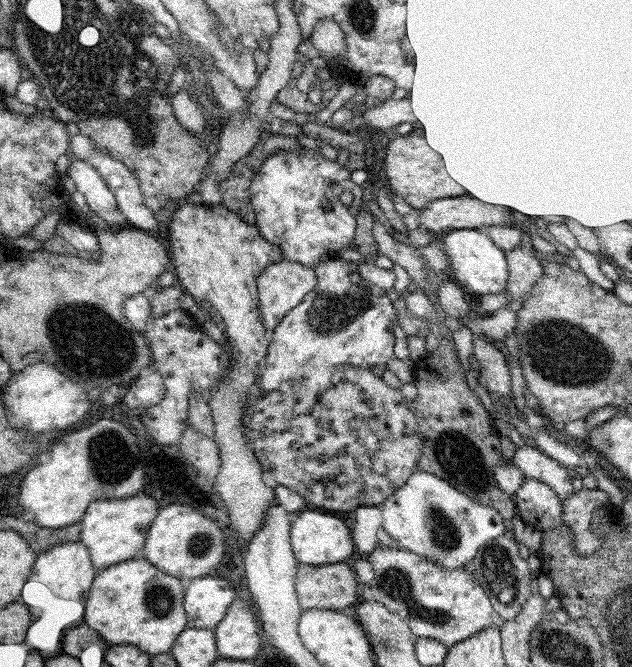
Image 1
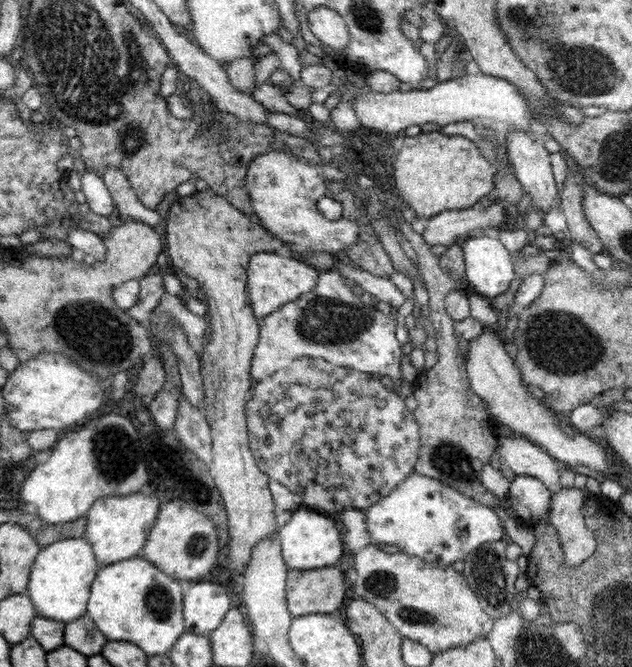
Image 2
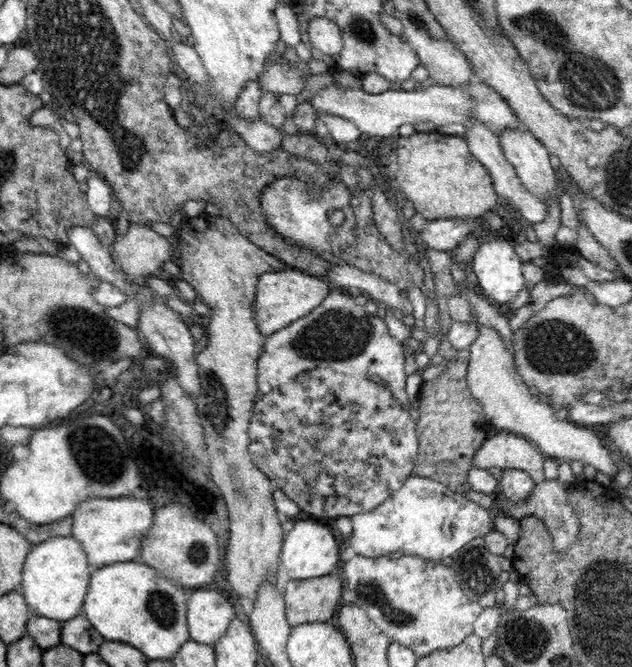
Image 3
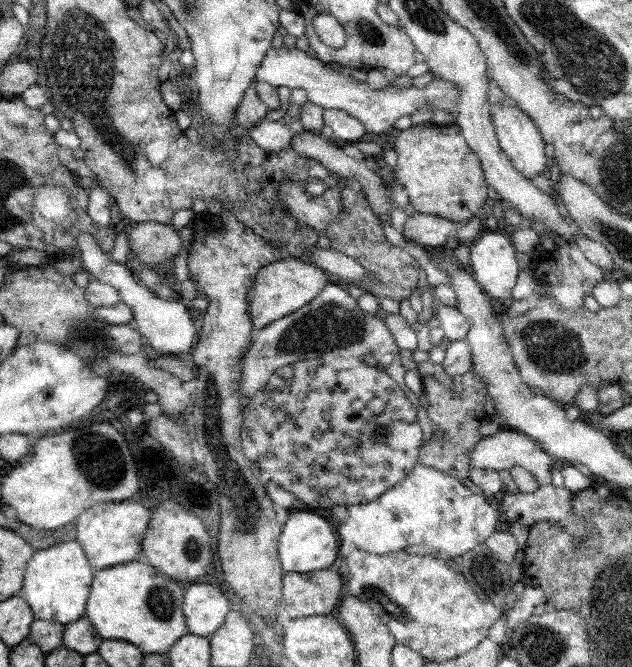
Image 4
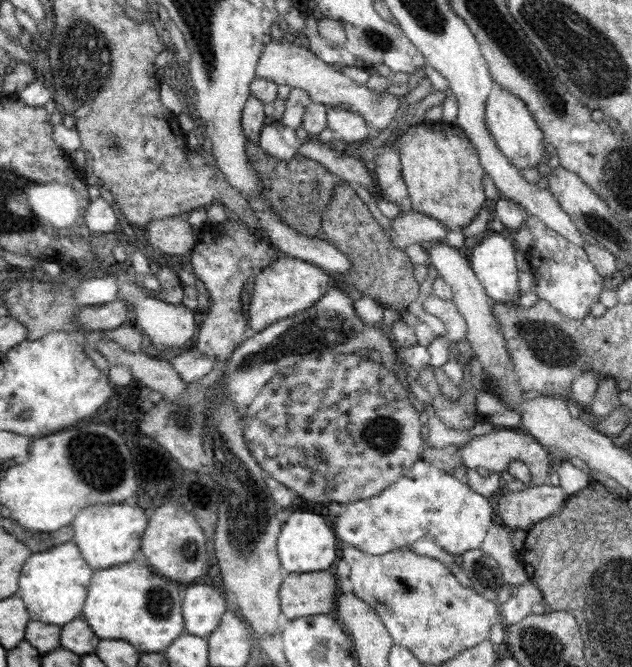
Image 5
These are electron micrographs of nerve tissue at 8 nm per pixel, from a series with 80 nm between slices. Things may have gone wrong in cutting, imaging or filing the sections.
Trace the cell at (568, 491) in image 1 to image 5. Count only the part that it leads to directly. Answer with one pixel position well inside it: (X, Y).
(491, 453)

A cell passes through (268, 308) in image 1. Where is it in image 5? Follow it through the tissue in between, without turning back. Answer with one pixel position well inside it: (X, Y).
(289, 286)

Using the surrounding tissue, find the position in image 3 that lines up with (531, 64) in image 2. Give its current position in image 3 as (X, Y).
(527, 74)

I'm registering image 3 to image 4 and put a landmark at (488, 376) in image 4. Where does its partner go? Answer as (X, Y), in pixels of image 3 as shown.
(488, 380)

